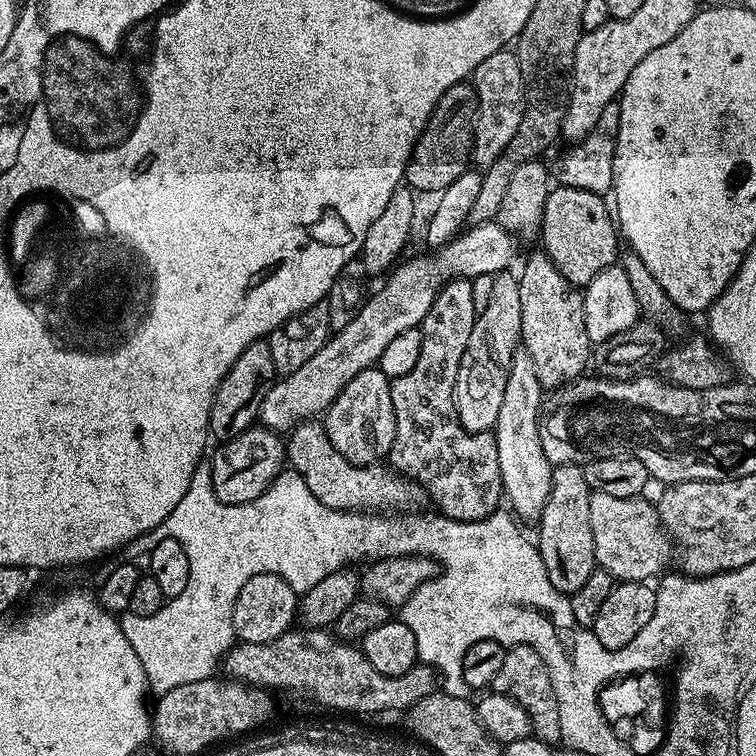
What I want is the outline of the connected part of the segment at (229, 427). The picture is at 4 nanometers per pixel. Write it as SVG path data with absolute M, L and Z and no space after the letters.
M267 339L256 340L246 346L246 350L238 354L238 360L234 362L234 366L230 366L214 394L214 402L208 415L209 433L217 441L223 442L233 440L235 436L240 436L246 429L253 427L260 415L262 402L277 379L278 373L274 366L274 358L270 358Z

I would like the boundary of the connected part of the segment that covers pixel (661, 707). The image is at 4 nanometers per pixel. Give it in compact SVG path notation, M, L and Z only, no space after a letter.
M637 674L635 676L626 676L617 679L615 682L600 689L600 713L606 718L606 722L611 726L612 732L624 743L633 743L639 748L650 748L655 743L662 743L663 736L670 731L669 719L670 719L670 688L663 684L659 680L659 675L656 674Z

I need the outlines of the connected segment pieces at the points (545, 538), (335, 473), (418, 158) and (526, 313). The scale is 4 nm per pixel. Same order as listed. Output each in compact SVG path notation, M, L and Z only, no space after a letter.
M557 464L552 470L550 496L542 510L538 527L538 547L554 590L571 594L590 579L598 567L594 554L594 530L590 530L590 498L592 489L586 486L584 469L578 464Z
M315 419L305 420L291 429L286 440L286 460L291 471L297 472L306 482L314 498L340 512L380 509L420 510L423 509L420 507L426 504L423 490L391 467L380 462L357 466L342 458L342 454L334 450L323 423Z
M461 82L450 86L436 103L436 111L430 114L418 142L408 159L404 171L407 187L417 193L438 194L454 182L462 173L469 171L472 159L472 139L475 134L476 94L471 83Z
M543 250L529 254L524 269L518 272L518 279L518 294L522 298L522 350L530 354L530 362L534 362L541 389L559 390L585 375L584 367L589 367L594 351L586 334L583 291L558 274L558 266L554 266Z

